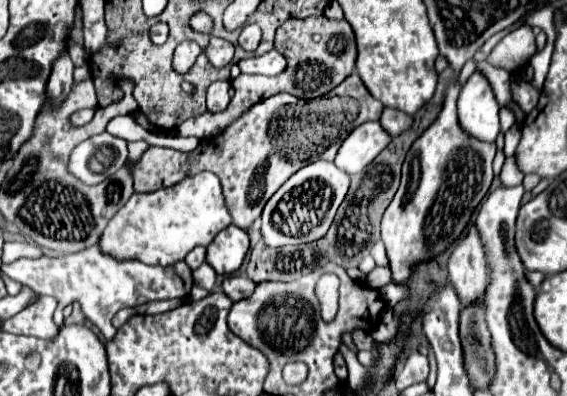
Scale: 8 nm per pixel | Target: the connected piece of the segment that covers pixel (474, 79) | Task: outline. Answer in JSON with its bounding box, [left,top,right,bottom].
[458,71,500,141]

